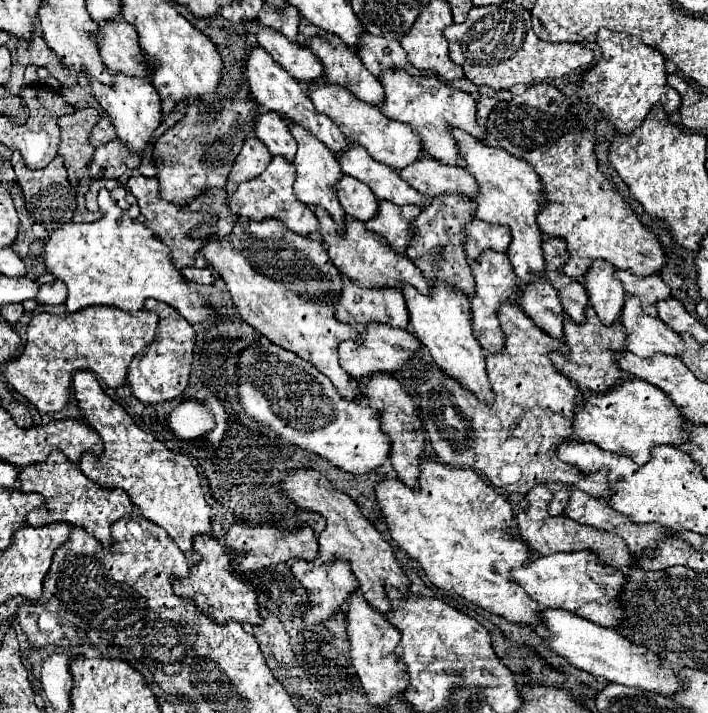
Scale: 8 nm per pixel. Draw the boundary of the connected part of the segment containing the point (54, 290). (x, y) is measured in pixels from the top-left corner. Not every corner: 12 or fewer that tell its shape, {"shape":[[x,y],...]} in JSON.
{"shape":[[62,280],[40,286],[38,304],[64,304]]}

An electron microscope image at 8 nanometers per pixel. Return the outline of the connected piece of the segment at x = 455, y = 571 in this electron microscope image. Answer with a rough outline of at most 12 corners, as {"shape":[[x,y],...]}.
{"shape":[[422,456],[374,494],[434,586],[538,626],[528,546],[474,470]]}

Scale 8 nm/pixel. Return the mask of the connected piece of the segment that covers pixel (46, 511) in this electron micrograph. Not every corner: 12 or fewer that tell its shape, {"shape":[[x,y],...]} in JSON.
{"shape":[[62,452],[20,472],[44,496],[28,522],[80,526],[112,546],[112,524],[136,510]]}

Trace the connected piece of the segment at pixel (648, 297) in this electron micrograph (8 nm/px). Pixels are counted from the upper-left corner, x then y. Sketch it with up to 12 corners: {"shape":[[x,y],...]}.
{"shape":[[616,270],[628,294],[642,300],[646,314],[654,314],[654,302],[670,298],[670,288],[658,274],[634,276]]}

